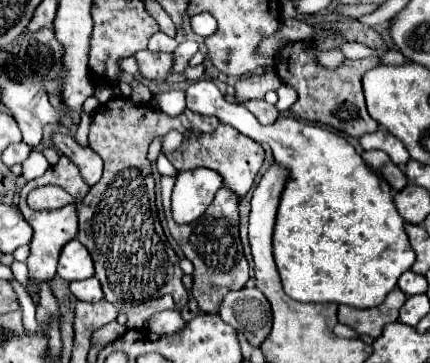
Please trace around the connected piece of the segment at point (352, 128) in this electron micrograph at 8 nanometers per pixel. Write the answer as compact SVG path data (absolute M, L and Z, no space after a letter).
M291 42L283 50L277 52L275 56L275 72L279 78L293 86L299 92L297 102L291 106L291 112L307 122L321 122L327 124L339 132L345 132L347 136L361 138L363 134L377 132L379 124L367 114L365 108L365 98L363 98L363 88L361 88L361 78L367 70L379 66L377 58L369 60L345 60L339 68L329 70L317 64L313 48L305 46L303 42Z

